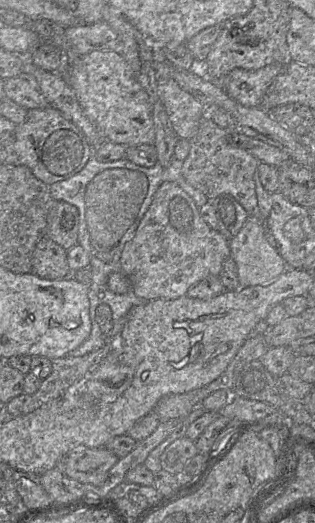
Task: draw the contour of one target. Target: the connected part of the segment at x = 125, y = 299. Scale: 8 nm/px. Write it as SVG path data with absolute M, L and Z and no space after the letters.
M92 156L77 174L49 186L50 195L55 201L67 202L78 209L78 244L88 253L89 267L92 271L88 289L91 333L78 348L67 356L83 356L106 344L106 336L96 321L96 310L99 305L106 304L112 311L114 321L112 341L116 341L131 309L145 302L138 298L132 289L125 294L113 293L109 290L107 281L111 273L121 271L122 250L126 242L134 236L159 186L165 181L176 183L194 200L199 208L208 202L208 198L203 193L186 182L181 172L182 163L183 161L173 157L167 167L156 163L153 167L148 168L138 166L128 159L102 162Z

